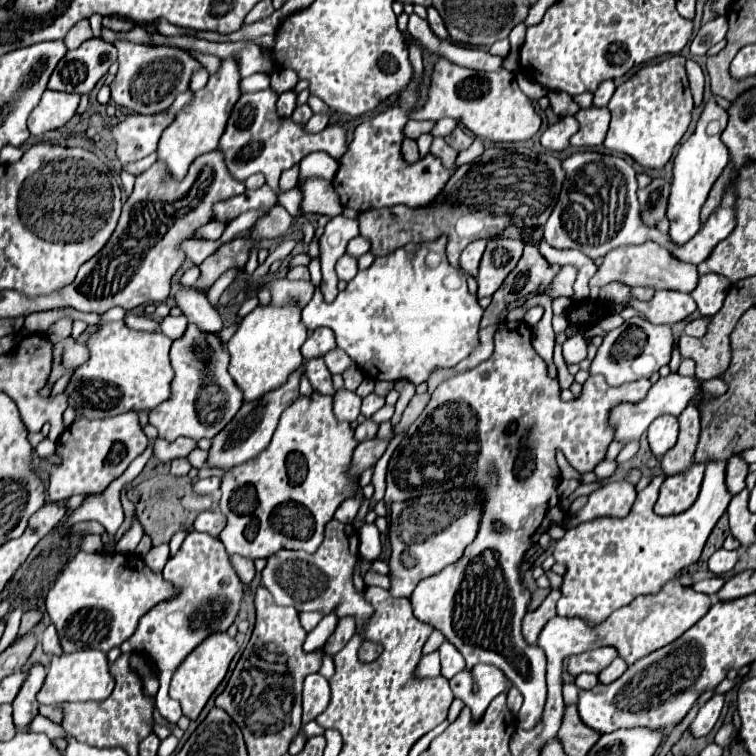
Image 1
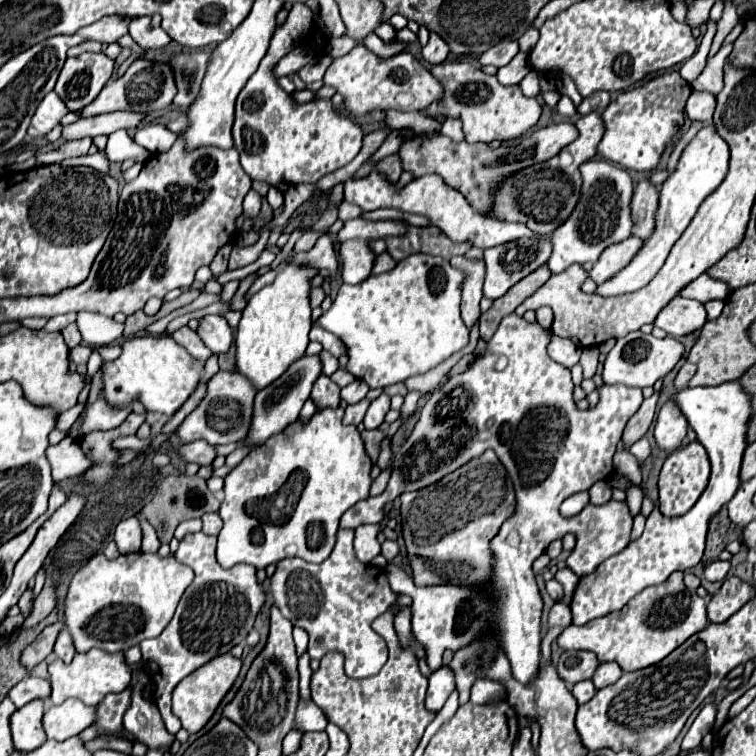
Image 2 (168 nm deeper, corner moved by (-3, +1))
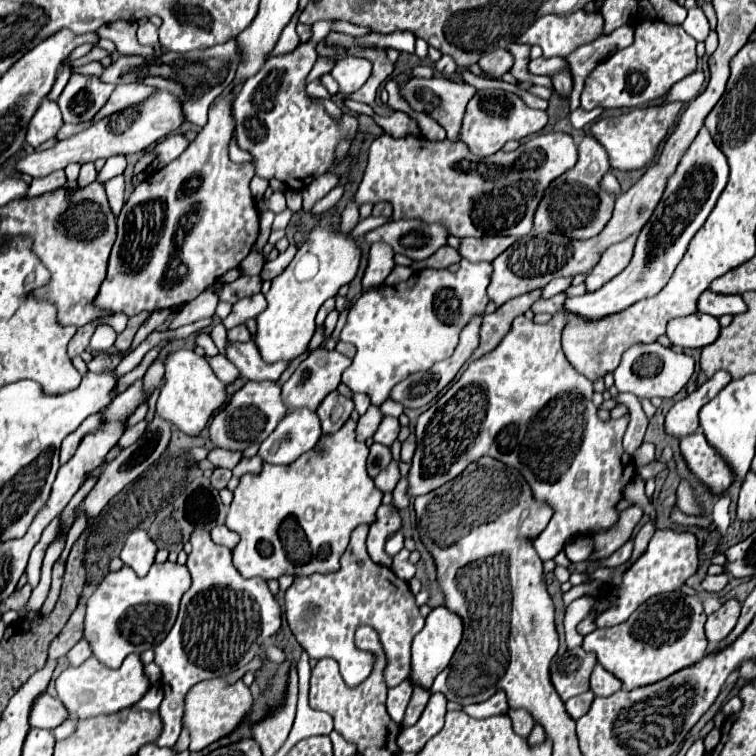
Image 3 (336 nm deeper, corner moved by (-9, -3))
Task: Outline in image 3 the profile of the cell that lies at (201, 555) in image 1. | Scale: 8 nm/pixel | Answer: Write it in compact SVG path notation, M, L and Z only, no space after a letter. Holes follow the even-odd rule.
M195 529L191 533L191 553L187 557L187 569L193 577L193 585L181 599L181 611L179 617L169 631L169 635L155 647L155 663L161 667L161 685L165 691L165 699L159 707L159 715L163 721L163 731L157 739L159 747L173 747L179 733L181 733L181 717L183 717L183 697L189 687L193 687L199 681L223 677L233 669L245 667L259 651L261 643L277 633L281 625L281 609L271 591L267 589L267 583L259 577L243 579L237 569L231 563L231 551L223 545L215 545L209 531Z

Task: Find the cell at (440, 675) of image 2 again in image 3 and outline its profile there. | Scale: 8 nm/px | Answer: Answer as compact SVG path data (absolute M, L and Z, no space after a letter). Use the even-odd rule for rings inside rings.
M433 693L425 711L413 727L405 727L399 735L401 751L419 751L423 745L443 729L447 713L447 697L443 693Z

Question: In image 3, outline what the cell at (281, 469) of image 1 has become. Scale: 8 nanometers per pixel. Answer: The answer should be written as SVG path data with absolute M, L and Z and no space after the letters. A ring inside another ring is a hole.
M347 419L347 425L331 437L321 437L319 445L311 453L303 453L291 465L271 465L263 463L259 473L245 473L235 487L235 497L229 507L225 525L239 533L241 541L233 549L233 565L243 577L261 577L261 579L279 579L283 573L289 575L311 575L311 573L331 573L339 569L339 557L347 549L351 531L361 523L373 523L375 511L381 505L383 493L375 487L373 479L367 473L367 455L369 447L363 441L355 439L355 421ZM287 517L295 517L303 529L303 537L297 541L281 539L281 523Z

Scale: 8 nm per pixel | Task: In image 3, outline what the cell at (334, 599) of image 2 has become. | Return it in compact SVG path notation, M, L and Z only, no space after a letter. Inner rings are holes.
M359 525L359 529L351 533L351 543L341 557L339 571L295 577L293 585L285 591L285 615L293 635L309 657L333 657L349 687L363 683L375 665L373 653L355 649L355 629L359 625L375 627L387 653L385 681L389 687L395 687L409 675L411 641L423 629L425 619L419 615L419 607L407 581L399 579L393 569L371 561L365 545L367 533L367 525Z

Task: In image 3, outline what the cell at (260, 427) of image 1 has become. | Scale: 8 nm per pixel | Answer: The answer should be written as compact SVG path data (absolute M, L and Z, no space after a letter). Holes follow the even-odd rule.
M319 347L313 353L309 353L309 357L305 357L299 363L295 373L281 387L281 397L283 397L283 403L287 405L287 411L303 409L303 407L315 411L319 407L319 403L325 399L325 395L337 389L337 385L341 383L341 373L349 365L351 365L351 359L341 355L341 353L337 353L337 351L327 351L327 349Z

